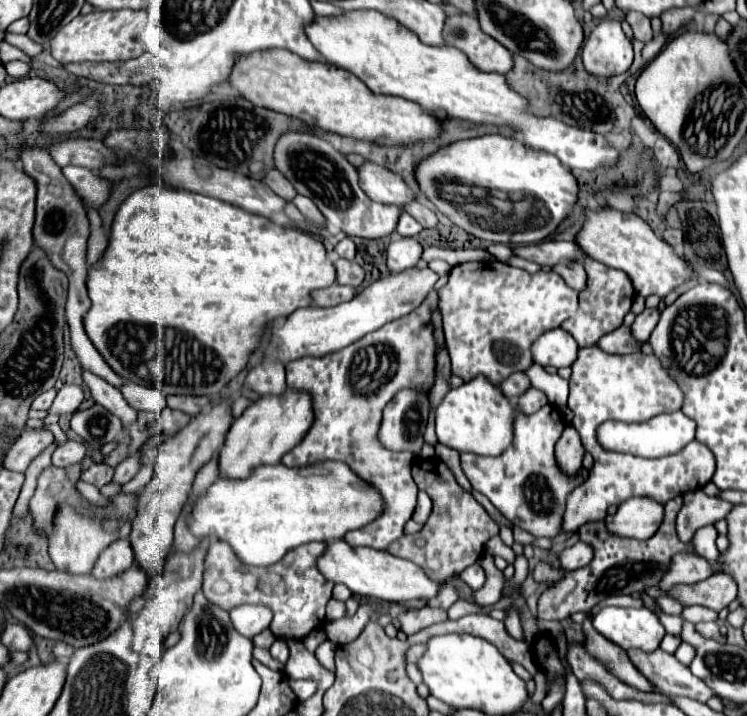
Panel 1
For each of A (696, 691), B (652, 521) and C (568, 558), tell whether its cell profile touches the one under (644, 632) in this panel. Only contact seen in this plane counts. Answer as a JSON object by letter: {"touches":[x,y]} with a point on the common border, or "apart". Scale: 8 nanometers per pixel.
{"A":{"touches":[643,650]},"B":"apart","C":"apart"}

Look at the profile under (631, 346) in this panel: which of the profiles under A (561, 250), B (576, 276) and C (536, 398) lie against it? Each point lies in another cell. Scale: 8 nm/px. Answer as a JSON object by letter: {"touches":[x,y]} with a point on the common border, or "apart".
{"A":"apart","B":"apart","C":"apart"}

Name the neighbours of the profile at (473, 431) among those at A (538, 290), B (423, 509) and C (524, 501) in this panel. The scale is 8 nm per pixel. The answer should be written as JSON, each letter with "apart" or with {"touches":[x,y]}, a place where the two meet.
{"A":{"touches":[485,377]},"B":"apart","C":{"touches":[500,453]}}

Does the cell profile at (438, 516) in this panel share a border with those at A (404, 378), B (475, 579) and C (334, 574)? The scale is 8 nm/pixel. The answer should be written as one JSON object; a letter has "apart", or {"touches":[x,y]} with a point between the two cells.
{"A":{"touches":[412,475]},"B":{"touches":[467,567]},"C":{"touches":[412,562]}}

